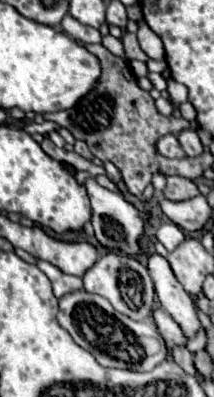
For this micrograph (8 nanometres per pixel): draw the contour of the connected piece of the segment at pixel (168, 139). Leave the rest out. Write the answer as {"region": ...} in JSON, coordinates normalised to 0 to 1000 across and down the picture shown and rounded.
{"region":[[[804,338],[757,343],[757,348],[738,353],[729,373],[738,373],[738,383],[748,383],[757,393],[776,393],[776,398],[860,398],[860,393],[869,393],[860,378],[850,378],[850,368],[841,368],[841,358],[832,358],[822,343],[804,343]]]}

